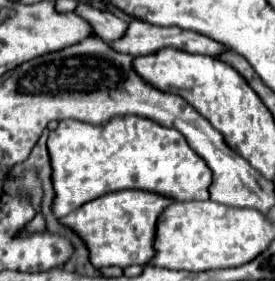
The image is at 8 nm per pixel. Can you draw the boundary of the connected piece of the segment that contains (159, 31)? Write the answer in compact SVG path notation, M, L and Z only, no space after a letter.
M138 19L130 21L126 35L110 45L116 51L130 53L134 57L156 53L162 47L174 47L188 53L202 53L212 57L228 51L222 43L216 43L214 39L208 39L206 35L200 35L196 31L184 31L180 27L156 27Z

